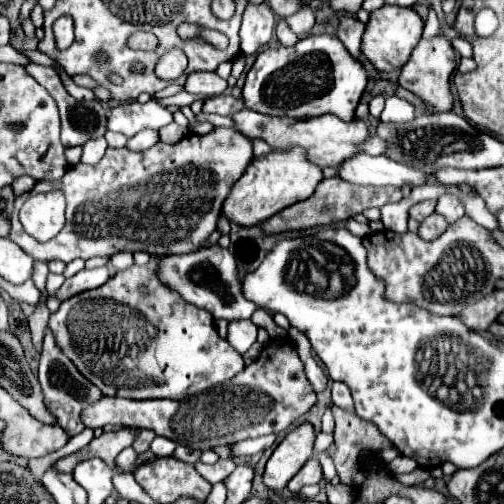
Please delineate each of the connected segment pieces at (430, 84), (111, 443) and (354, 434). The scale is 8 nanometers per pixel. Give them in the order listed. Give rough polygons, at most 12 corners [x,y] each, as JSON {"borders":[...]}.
{"borders":[[[447,38],[415,46],[399,86],[433,114],[453,110],[457,66]],[[139,430],[103,432],[79,452],[61,458],[55,468],[73,472],[75,464],[115,456],[131,446]],[[333,406],[333,462],[343,484],[361,486],[361,448],[391,444],[375,424]]]}

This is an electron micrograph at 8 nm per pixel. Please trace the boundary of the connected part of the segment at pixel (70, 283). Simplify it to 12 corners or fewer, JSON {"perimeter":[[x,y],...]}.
{"perimeter":[[109,266],[81,270],[55,292],[67,300],[111,278]]}

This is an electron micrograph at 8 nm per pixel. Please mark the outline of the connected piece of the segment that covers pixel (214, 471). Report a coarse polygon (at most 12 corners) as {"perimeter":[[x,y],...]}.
{"perimeter":[[235,462],[197,464],[197,472],[211,484],[225,480],[235,470]]}

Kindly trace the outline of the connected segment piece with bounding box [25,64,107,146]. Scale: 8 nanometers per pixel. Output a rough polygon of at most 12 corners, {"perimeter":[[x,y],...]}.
{"perimeter":[[25,70],[57,102],[63,146],[83,146],[107,132],[99,100],[75,102],[59,74]]}

